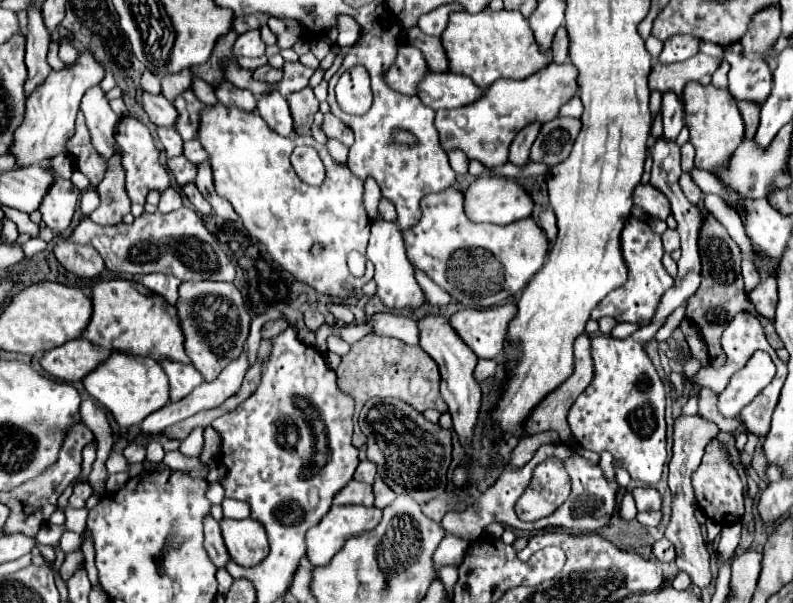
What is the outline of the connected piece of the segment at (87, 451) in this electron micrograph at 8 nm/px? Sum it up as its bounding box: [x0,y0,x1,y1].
[79,440,97,482]

